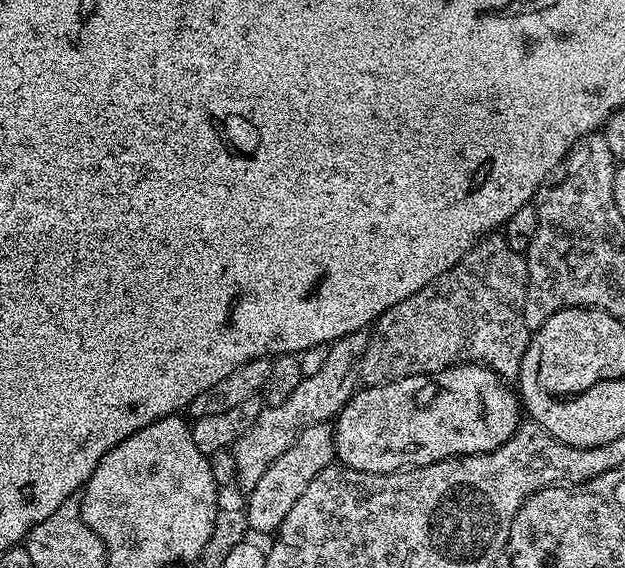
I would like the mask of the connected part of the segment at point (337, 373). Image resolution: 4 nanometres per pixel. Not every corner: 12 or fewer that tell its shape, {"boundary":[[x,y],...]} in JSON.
{"boundary":[[369,331],[327,347],[322,368],[231,447],[244,492],[310,424],[331,423],[361,385]]}

